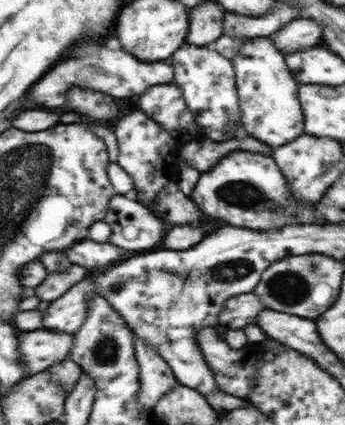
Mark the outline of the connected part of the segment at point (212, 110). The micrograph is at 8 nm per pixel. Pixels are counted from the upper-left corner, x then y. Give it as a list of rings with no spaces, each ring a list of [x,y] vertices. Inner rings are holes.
[[[184,43],[174,55],[172,55],[172,65],[174,65],[174,85],[177,85],[184,95],[184,102],[187,109],[196,117],[202,137],[215,142],[224,142],[234,138],[244,138],[244,122],[242,122],[242,111],[235,82],[235,71],[232,60],[220,55],[211,47],[194,47]]]

